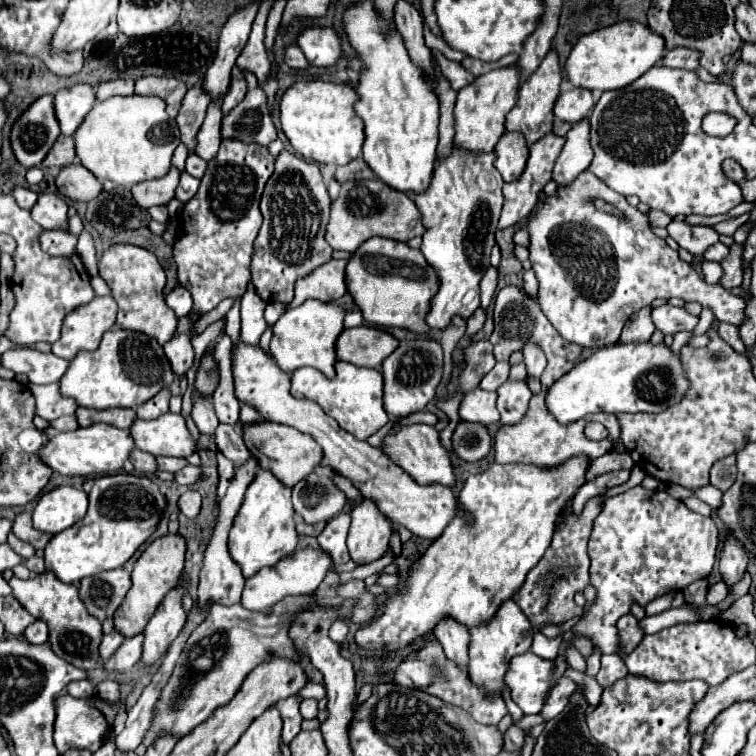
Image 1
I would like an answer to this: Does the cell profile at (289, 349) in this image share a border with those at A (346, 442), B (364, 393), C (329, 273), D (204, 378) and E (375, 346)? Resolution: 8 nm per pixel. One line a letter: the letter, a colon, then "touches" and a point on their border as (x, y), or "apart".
A: touches (278, 365)
B: touches (318, 370)
C: touches (308, 299)
D: apart
E: touches (335, 344)

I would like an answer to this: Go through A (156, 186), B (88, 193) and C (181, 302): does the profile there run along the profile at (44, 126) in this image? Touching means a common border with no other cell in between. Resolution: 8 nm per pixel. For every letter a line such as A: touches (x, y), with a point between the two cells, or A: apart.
A: apart
B: apart
C: apart

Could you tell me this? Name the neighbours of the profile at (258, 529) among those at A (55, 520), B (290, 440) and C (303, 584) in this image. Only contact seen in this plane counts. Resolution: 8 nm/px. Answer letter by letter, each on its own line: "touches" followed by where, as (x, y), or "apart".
A: apart
B: touches (283, 483)
C: touches (273, 564)

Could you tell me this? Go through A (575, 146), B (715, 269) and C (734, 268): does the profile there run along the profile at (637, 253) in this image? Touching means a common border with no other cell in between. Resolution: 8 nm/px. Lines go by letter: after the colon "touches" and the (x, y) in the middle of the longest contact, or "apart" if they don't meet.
A: touches (573, 180)
B: touches (707, 281)
C: touches (724, 287)

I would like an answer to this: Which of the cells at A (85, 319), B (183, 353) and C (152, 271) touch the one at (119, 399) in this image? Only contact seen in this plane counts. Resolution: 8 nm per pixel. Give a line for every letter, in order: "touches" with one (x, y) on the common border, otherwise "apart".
A: touches (94, 349)
B: touches (168, 360)
C: touches (142, 332)

